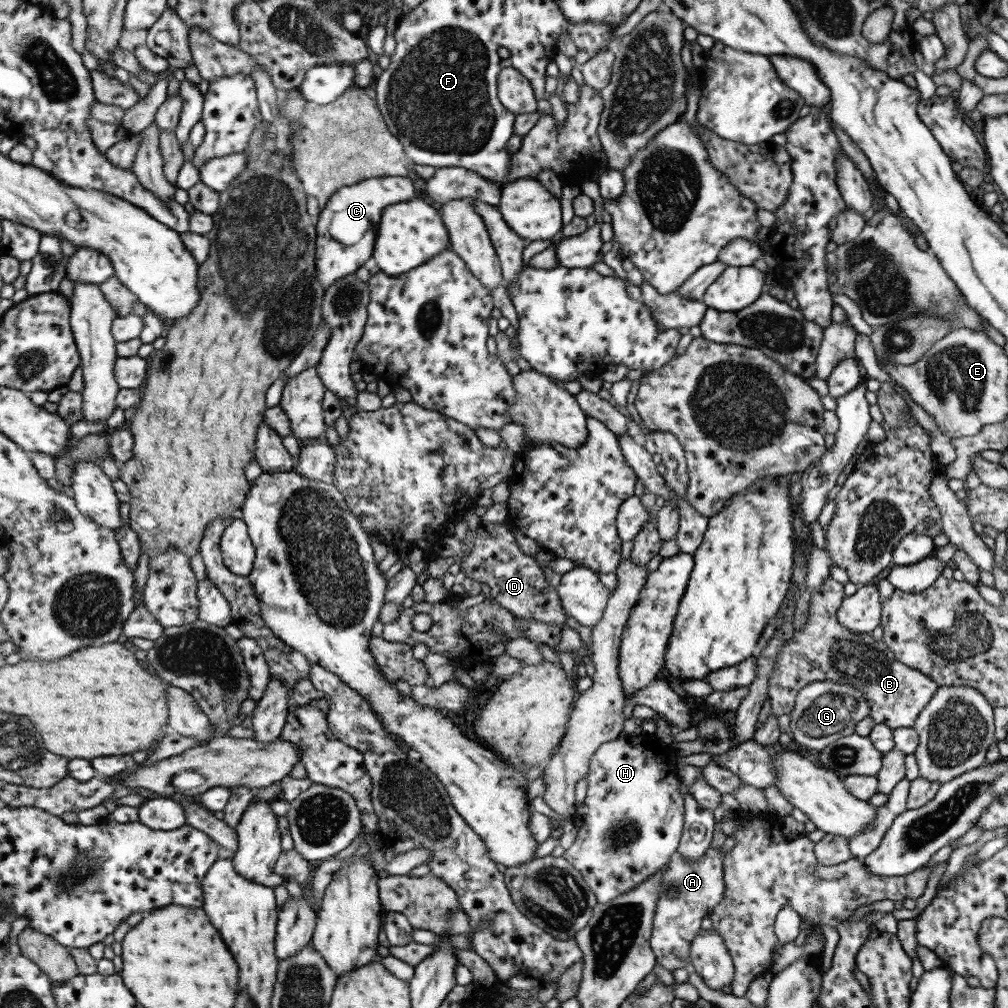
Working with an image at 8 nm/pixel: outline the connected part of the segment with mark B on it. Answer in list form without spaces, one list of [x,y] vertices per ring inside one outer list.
[[[828,577],[811,593],[805,624],[781,644],[776,654],[757,723],[765,723],[769,715],[787,715],[793,709],[797,692],[810,682],[819,680],[842,682],[859,689],[861,702],[869,707],[868,718],[874,724],[891,730],[913,727],[923,706],[933,698],[937,690],[935,681],[895,660],[881,639],[874,639],[870,633],[854,633],[836,621],[836,610],[845,597],[842,586]]]

